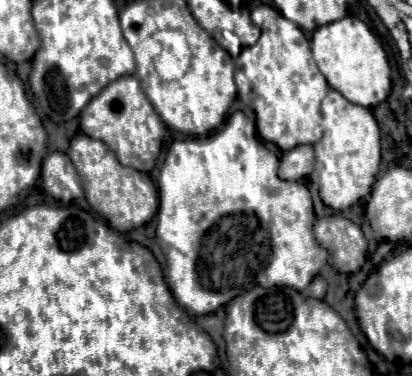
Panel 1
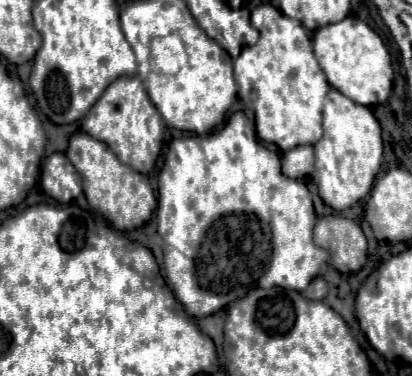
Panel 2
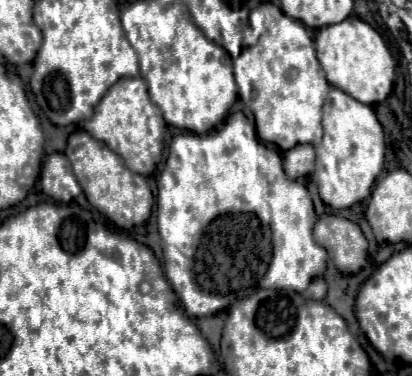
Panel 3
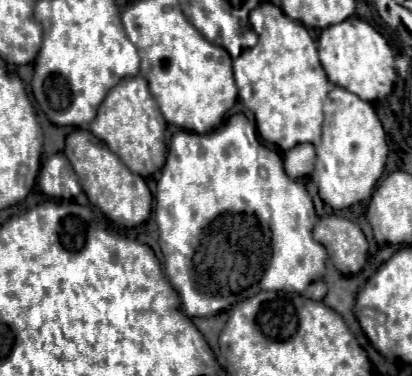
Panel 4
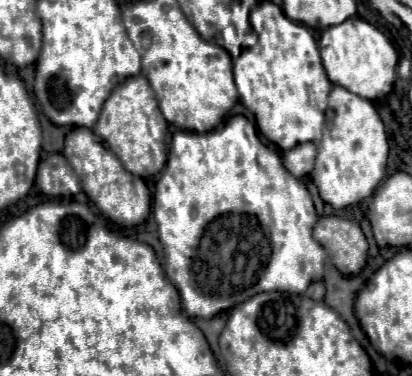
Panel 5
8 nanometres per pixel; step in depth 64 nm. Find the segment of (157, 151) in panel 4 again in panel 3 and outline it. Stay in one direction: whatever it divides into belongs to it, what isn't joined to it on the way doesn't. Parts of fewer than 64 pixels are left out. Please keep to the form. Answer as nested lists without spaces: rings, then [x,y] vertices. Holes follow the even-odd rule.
[[[120,78],[94,108],[94,116],[84,124],[84,130],[116,152],[124,164],[142,176],[150,176],[162,160],[164,120],[158,106],[148,96],[146,82],[136,78]]]

